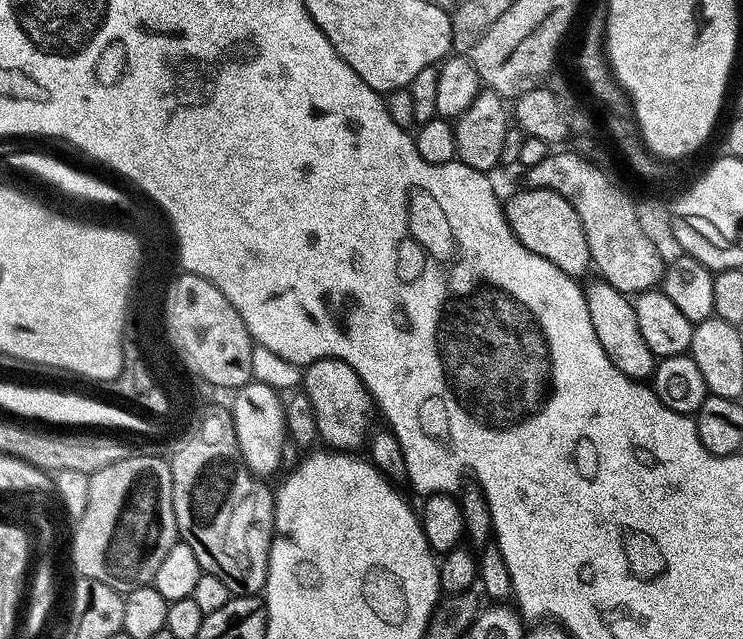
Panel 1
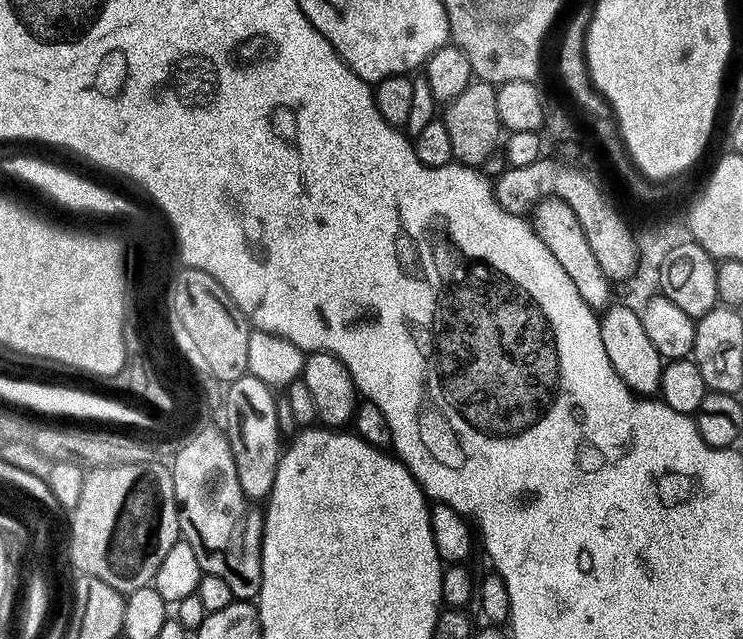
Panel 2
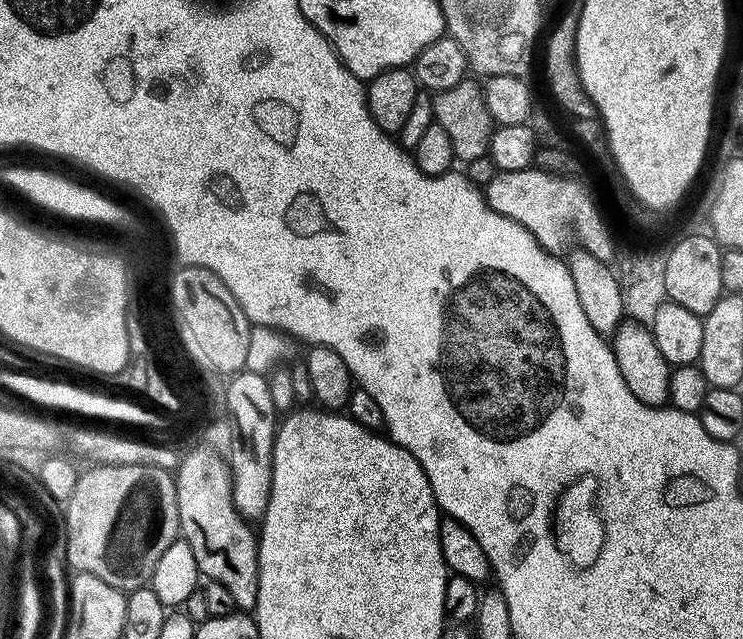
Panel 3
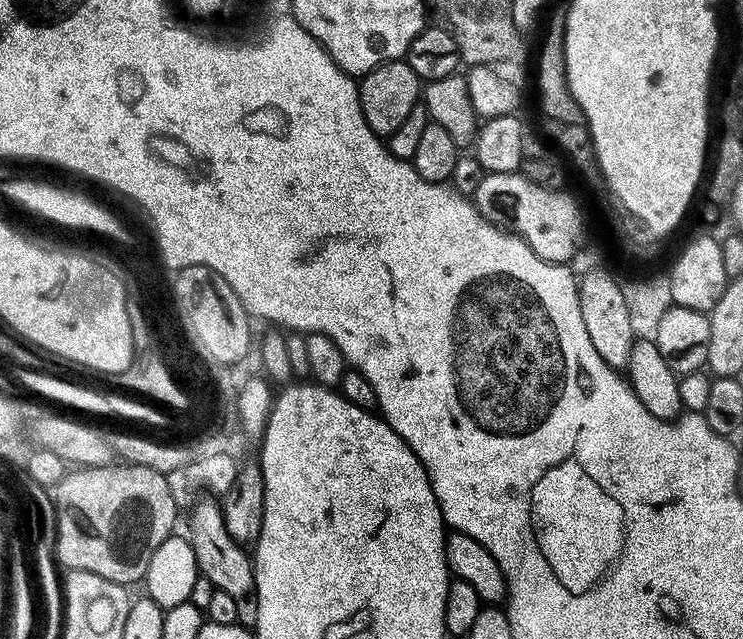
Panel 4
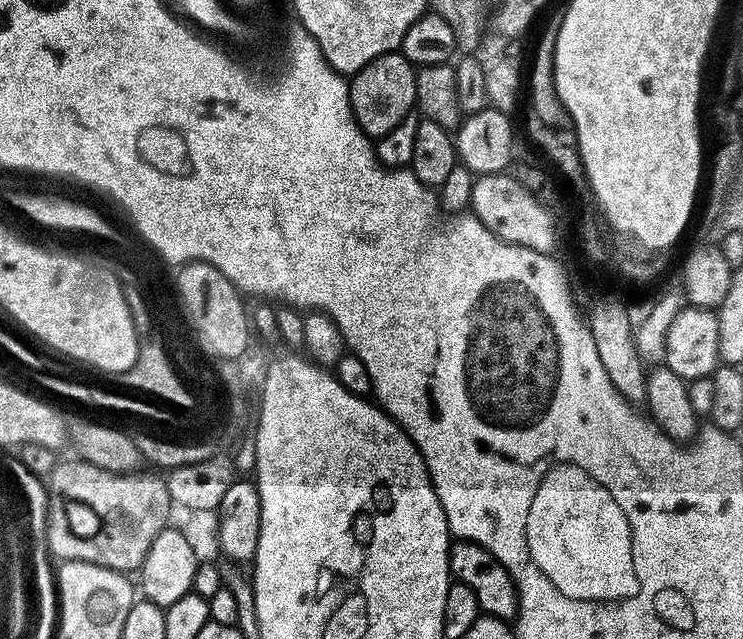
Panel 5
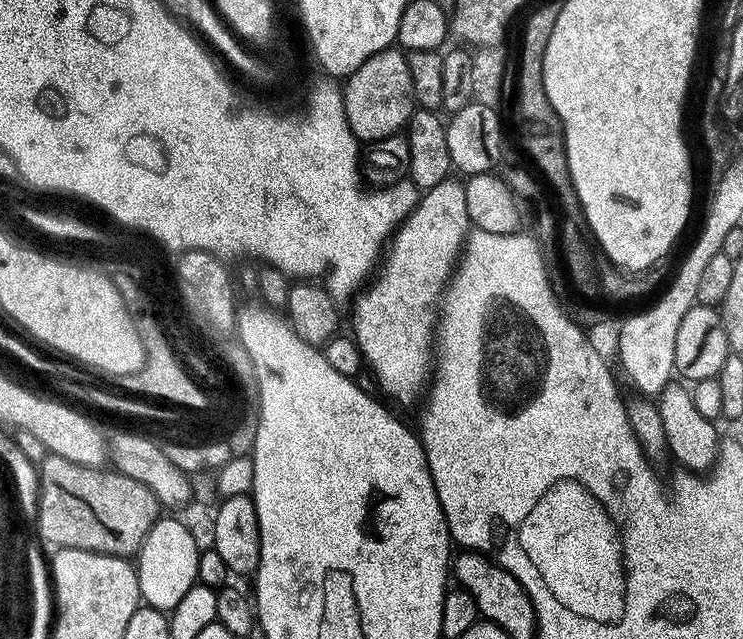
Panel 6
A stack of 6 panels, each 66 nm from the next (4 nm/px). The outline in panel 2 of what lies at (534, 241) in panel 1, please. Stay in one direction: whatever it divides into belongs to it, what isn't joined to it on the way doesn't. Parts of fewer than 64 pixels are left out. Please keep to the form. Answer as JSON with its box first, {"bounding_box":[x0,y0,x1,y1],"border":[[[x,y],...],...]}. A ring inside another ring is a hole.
{"bounding_box":[530,198,613,310],"border":[[[555,198],[541,200],[531,209],[530,223],[538,238],[546,244],[546,250],[550,250],[550,254],[554,254],[554,258],[558,258],[558,266],[562,266],[562,270],[566,270],[566,274],[570,274],[570,282],[574,282],[574,286],[578,286],[585,302],[593,310],[607,308],[613,299],[613,281],[609,280],[602,270],[602,265],[594,255],[594,250],[590,250],[590,238],[586,238],[586,230],[582,230],[582,222],[578,222],[578,214],[574,214],[571,206],[565,200]]]}

